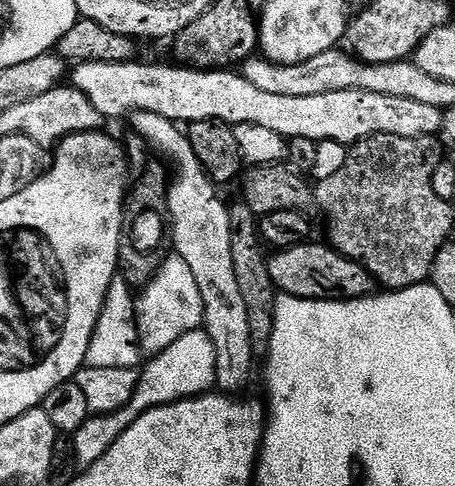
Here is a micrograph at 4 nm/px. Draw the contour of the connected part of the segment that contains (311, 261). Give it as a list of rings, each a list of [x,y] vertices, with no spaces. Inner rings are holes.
[[[328,243],[313,244],[279,249],[268,258],[274,289],[287,297],[302,297],[312,301],[354,301],[360,297],[374,296],[375,282],[367,267],[355,263],[355,259],[347,259],[347,255]]]

